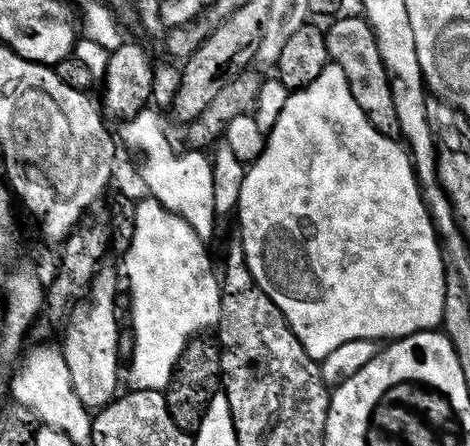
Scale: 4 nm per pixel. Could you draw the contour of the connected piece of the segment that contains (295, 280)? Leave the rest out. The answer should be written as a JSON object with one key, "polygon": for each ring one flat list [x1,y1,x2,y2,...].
{"polygon":[[329,62,326,70,322,70,322,75,318,77,318,82,314,82,303,92,289,95,286,110,282,110,282,118,278,118,274,130,267,133,264,153,244,172,239,212,238,235,245,248,245,261,249,264,250,274,256,279,261,290,284,312,284,317,290,322,298,342,302,342,306,354,310,354,312,360,322,362,330,358,330,354,334,354,338,346,346,346,346,342,395,342,419,332,431,332,443,325,448,285,448,272,446,267,444,268,446,252,442,247,436,223,428,212,424,194,420,191,416,167,413,166,412,157,403,143,378,134,378,130,366,118,362,106,358,106,350,90,350,82,342,66]]}

